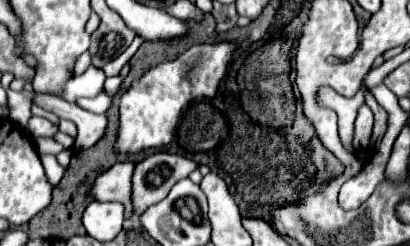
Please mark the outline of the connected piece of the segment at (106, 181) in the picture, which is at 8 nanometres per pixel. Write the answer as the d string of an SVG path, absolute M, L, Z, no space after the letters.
M115 163L107 173L99 175L95 181L95 189L91 191L97 201L119 201L125 205L125 217L131 219L135 215L131 203L131 177L135 163Z

